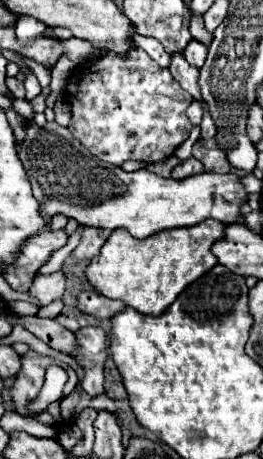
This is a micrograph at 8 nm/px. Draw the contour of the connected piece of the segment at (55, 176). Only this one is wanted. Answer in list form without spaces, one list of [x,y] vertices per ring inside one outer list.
[[[47,122],[43,128],[31,124],[25,144],[17,146],[17,152],[31,178],[33,196],[41,202],[45,216],[61,212],[83,226],[107,230],[125,228],[133,238],[147,238],[167,228],[195,226],[209,218],[235,224],[241,218],[241,206],[247,204],[247,190],[233,172],[223,176],[203,172],[185,180],[161,178],[147,170],[125,172],[119,166],[101,164],[101,160],[57,122]]]

